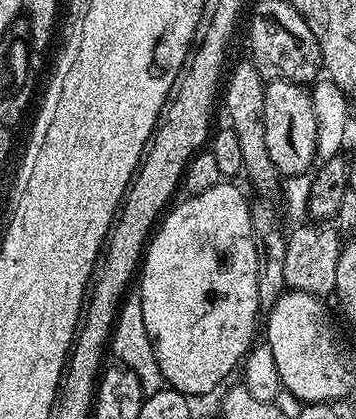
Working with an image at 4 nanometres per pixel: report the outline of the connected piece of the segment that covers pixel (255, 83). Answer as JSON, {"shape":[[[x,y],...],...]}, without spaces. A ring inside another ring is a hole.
{"shape":[[[243,59],[234,70],[229,70],[228,76],[224,81],[224,101],[226,97],[226,113],[230,116],[228,121],[229,128],[236,131],[236,139],[240,139],[240,152],[244,163],[242,164],[242,173],[244,177],[254,184],[255,194],[266,195],[262,193],[274,193],[279,192],[280,189],[280,174],[277,169],[274,168],[271,157],[268,156],[268,147],[264,143],[264,91],[266,85],[262,80],[262,76],[256,71],[253,61],[249,59]]]}

